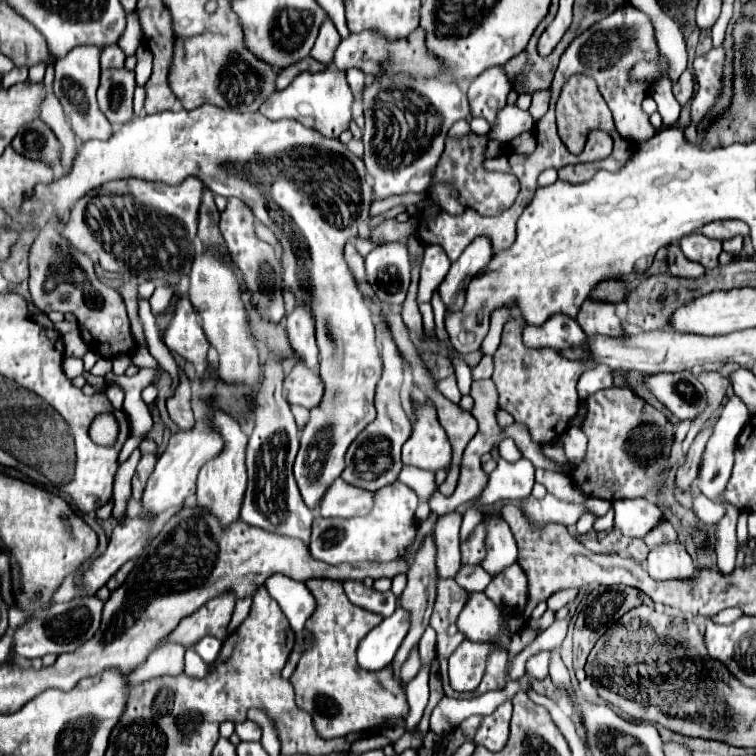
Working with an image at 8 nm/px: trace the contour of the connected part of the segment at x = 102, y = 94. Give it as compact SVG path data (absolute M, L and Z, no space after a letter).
M101 70L97 100L101 112L111 124L123 124L133 120L133 90L135 74L131 70Z

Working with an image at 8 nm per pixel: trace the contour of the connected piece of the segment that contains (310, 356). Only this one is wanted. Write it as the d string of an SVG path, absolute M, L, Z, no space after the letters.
M301 302L295 306L295 310L287 316L287 334L291 340L293 350L301 358L305 366L311 370L317 370L319 366L319 350L317 350L317 340L313 332L313 314L301 306Z

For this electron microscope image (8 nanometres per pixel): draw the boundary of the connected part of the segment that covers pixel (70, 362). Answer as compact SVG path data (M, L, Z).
M65 358L63 360L63 372L69 376L69 378L75 378L75 376L81 376L83 374L83 360L79 358Z

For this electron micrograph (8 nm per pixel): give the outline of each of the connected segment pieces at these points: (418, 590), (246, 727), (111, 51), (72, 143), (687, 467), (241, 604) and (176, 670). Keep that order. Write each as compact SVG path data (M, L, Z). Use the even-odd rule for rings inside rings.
M427 534L427 536L421 540L421 548L417 550L415 560L411 562L411 568L409 568L409 572L407 572L407 578L409 578L407 588L405 588L403 594L399 596L399 604L411 612L411 628L409 628L407 638L403 640L403 644L401 644L401 648L399 648L397 656L395 656L395 660L393 660L393 668L401 668L401 664L405 662L405 658L407 658L407 654L409 654L409 650L411 650L415 644L419 644L419 640L421 640L425 628L429 626L429 618L431 618L431 612L433 612L433 602L435 602L435 596L437 596L437 592L435 592L435 590L437 590L435 554L437 554L435 538L433 538L433 534Z
M245 720L245 722L239 722L235 724L235 732L239 734L241 740L247 740L247 738L261 738L261 726L253 720Z
M107 46L101 52L101 68L121 68L125 62L125 54L119 46Z
M49 90L49 98L45 98L45 102L41 102L41 120L51 126L57 140L61 142L61 146L63 146L61 164L63 164L63 170L69 170L69 166L73 164L73 158L77 156L77 140L75 140L69 120L65 118L65 112L61 110L61 104L55 98L53 90Z
M711 428L701 430L701 432L695 436L695 440L693 440L693 444L691 444L687 456L685 456L683 466L679 466L679 470L677 470L677 474L675 474L675 488L679 488L679 490L685 492L685 490L691 486L691 482L697 478L701 454L703 454L703 448L705 448L709 436L711 436Z
M253 596L237 600L231 621L228 626L229 633L234 632L239 627L241 622L243 622L243 620L248 616L252 605L252 599Z
M167 644L165 648L157 648L149 654L149 658L145 660L143 666L137 666L129 680L131 684L139 684L147 678L153 678L153 676L163 676L163 674L181 674L185 664L183 664L183 656L185 656L185 650L183 646L177 646L177 644Z

